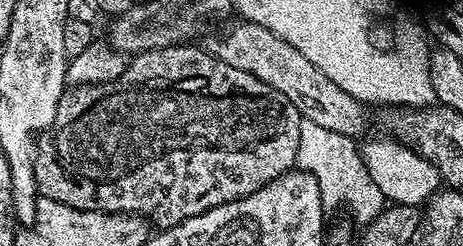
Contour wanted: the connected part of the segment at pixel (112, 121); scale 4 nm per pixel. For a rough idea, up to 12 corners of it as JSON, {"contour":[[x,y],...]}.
{"contour":[[195,43],[73,87],[38,196],[171,229],[292,172],[299,109]]}

